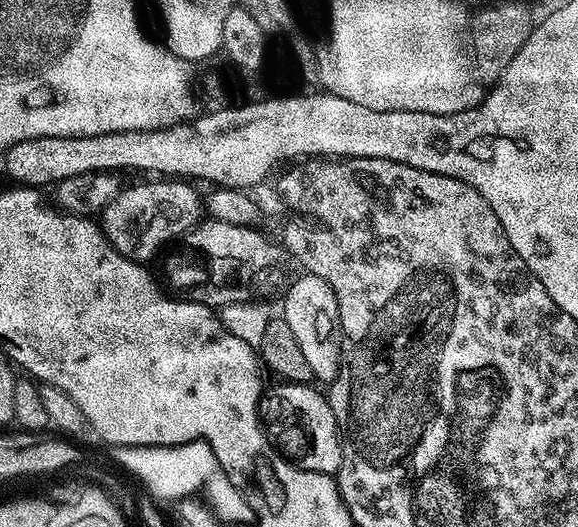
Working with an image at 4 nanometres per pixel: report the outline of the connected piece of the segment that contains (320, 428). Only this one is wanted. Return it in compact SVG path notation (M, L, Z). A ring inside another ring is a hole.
M278 383L274 389L274 402L270 405L270 421L274 425L287 425L298 429L306 440L302 449L301 468L313 473L337 474L342 458L342 441L338 438L338 424L332 415L332 407L325 396L314 390L313 384L295 385Z

